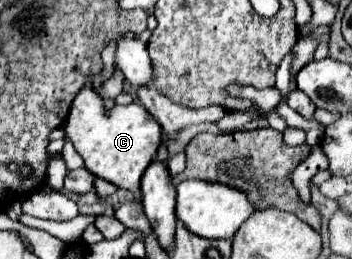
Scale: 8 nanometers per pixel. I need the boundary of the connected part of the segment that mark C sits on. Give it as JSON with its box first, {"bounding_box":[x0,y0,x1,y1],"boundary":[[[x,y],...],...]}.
{"bounding_box":[64,83,162,201],"boundary":[[[86,83],[70,107],[64,129],[66,135],[72,139],[76,151],[82,155],[90,173],[116,187],[134,191],[135,200],[141,201],[140,177],[154,159],[158,145],[162,143],[162,129],[138,101],[124,107],[116,105],[112,111],[106,111],[102,99]]]}

